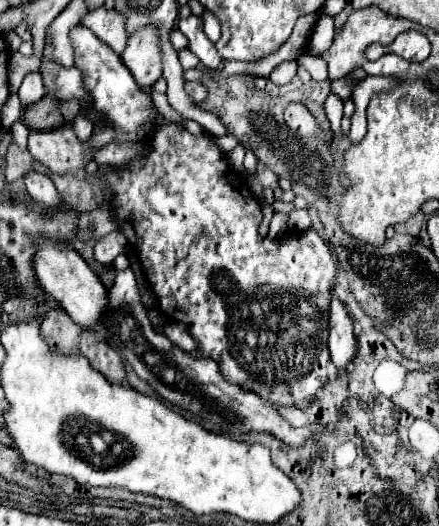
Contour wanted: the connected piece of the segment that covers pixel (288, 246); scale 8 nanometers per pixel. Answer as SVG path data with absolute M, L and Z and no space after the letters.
M79 24L71 30L71 42L75 64L83 70L85 88L93 96L95 110L105 112L115 128L123 132L115 140L137 142L139 126L155 124L155 130L147 134L151 152L145 152L143 158L131 160L121 168L109 170L107 182L115 192L113 208L119 226L129 238L129 244L137 250L147 281L159 298L161 310L173 320L187 324L189 332L201 346L201 350L197 350L199 356L213 358L229 382L249 386L277 410L291 408L299 402L311 402L329 376L335 374L327 350L329 298L337 278L329 246L313 228L305 232L291 230L291 236L279 236L275 240L259 236L261 204L253 196L247 180L231 170L227 154L211 140L211 136L193 136L181 124L165 120L153 106L149 94L135 84L127 66L123 66L121 56L105 42L99 42L91 30Z

